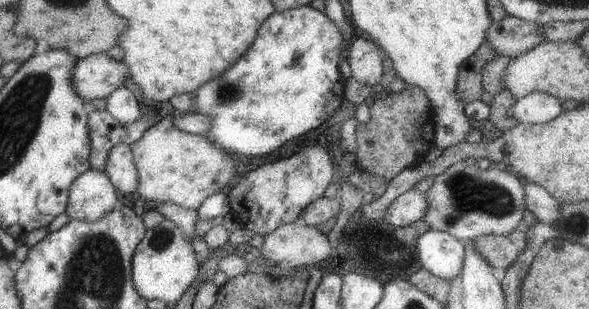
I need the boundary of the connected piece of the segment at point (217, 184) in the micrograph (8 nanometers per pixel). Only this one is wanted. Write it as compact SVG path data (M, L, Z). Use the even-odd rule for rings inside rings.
M163 118L151 125L141 139L131 146L138 172L137 194L149 202L174 202L198 210L199 204L213 192L218 193L235 176L237 162L205 135L196 135L179 130L171 124L171 118Z

